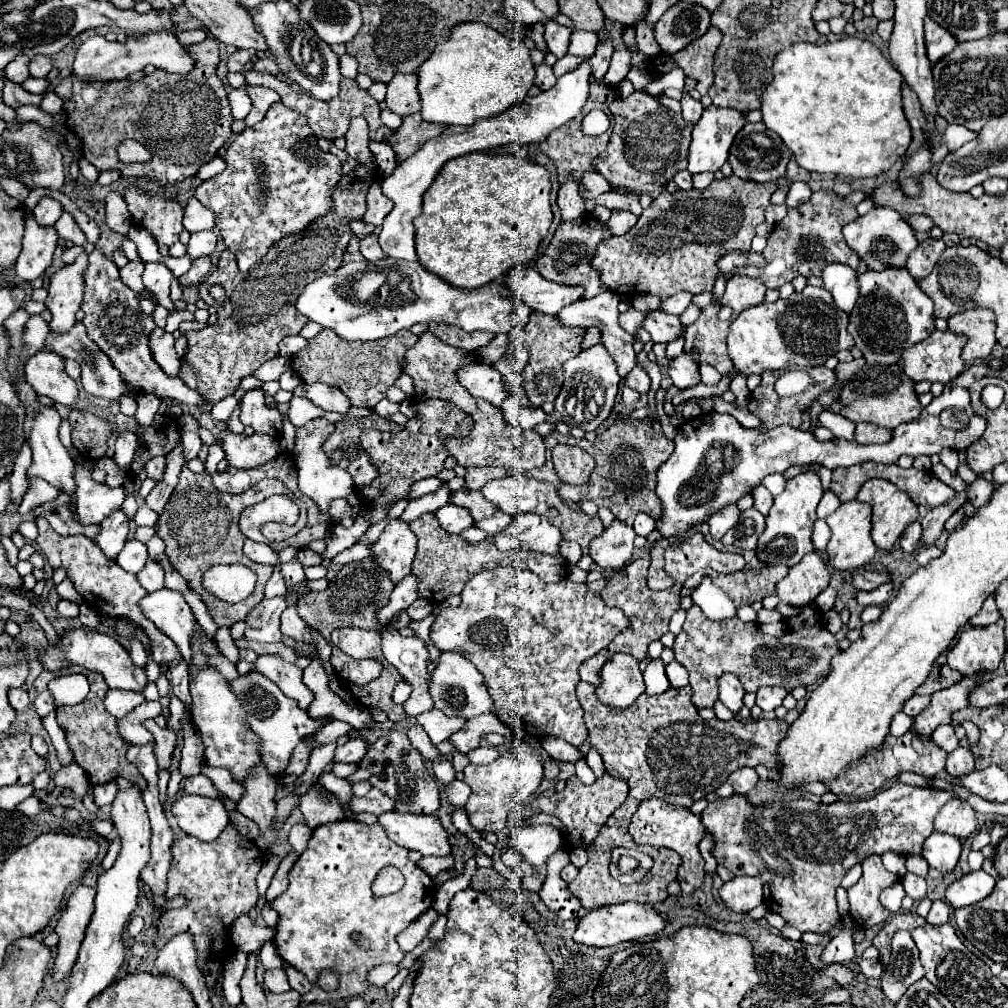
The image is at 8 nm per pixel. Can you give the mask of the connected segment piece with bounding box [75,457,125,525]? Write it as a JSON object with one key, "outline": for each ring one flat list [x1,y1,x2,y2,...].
{"outline":[[75,457,75,483,77,483,77,515,82,525,100,524,125,501,125,487,111,489,91,479,89,469,83,465,83,457]]}

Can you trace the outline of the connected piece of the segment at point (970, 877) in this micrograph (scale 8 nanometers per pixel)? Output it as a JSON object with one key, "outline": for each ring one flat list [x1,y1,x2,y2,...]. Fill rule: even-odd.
{"outline":[[983,869,971,871,965,877,961,877,959,881,955,881,953,885,949,885,949,889,945,893,947,903,955,909,969,907,969,905,979,903,985,897,989,897,993,893,993,887,995,887,995,879,991,875,987,875]]}

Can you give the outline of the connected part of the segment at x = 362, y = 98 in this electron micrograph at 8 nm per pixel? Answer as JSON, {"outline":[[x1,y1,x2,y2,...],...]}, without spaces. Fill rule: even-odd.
{"outline":[[247,71,247,73,245,73,245,79,247,79,249,85,263,85,263,87,275,89,275,91,281,95,281,103,283,103,283,105,287,105,289,109,293,109,293,111,297,111,297,113,301,113,301,115,305,115,305,117,309,119,309,125,311,125,311,129,315,131,317,137,325,137,325,139,345,137,347,129,349,129,351,117,357,117,357,115,361,115,361,117,367,119,367,123,369,123,369,139,371,139,371,141,385,141,385,143,387,143,387,141,391,141,391,137,393,137,393,133,395,133,393,129,389,129,387,125,383,125,383,123,379,121,379,113,381,113,379,103,369,95,369,91,361,89,355,79,345,79,345,77,343,77,343,79,341,79,341,91,339,91,339,95,337,95,335,99,331,99,331,101,321,101,321,99,317,99,317,97,313,97,313,95,297,93,289,83,281,81,281,79,275,77,275,75,257,73,257,71]]}

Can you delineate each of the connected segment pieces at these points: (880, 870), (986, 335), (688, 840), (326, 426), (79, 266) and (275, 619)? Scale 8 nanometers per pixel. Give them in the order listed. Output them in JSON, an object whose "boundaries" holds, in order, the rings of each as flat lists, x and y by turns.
{"boundaries":[[[873,855,863,861,863,875,861,879,847,889,849,895,849,915,857,927,869,929,879,927,887,921,891,915,889,909,885,909,879,901,879,895,883,889,895,885,899,877,895,873,889,873,879,855]],[[971,309,951,317,949,331,965,335,969,341,963,349,963,361,975,363,985,361,991,355,995,339,995,313,989,309]],[[647,799,639,805,635,817,631,819,629,833,637,845,669,847,681,855,681,865,677,869,677,881,679,881,683,893,693,893,695,889,701,887,703,877,705,877,705,871,703,871,705,861,697,849,699,841,705,835,705,825,701,825,701,815,695,815,689,809,675,807,661,799]],[[317,417,313,421,309,421,305,427,297,429,297,439,295,439,295,451,297,451,297,473,299,473,299,491,313,499,319,507,319,521,325,523,327,527,333,527,337,525,337,521,333,519,333,515,329,513,329,503,333,499,339,499,339,497,347,497,349,493,355,491,355,485,353,485,353,479,347,471,339,469,337,465,331,465,327,455,323,453,321,445,325,441,325,437,333,433,333,423,329,423,325,417]],[[83,251,73,263,61,267,51,275,49,297,45,305,53,313,53,321,49,323,53,331,69,331,75,325,75,313,83,301,83,275,87,265,87,253]],[[283,596,263,599,245,619,245,637,255,641,281,641,283,635,279,631,279,617,285,608,287,603]]]}

